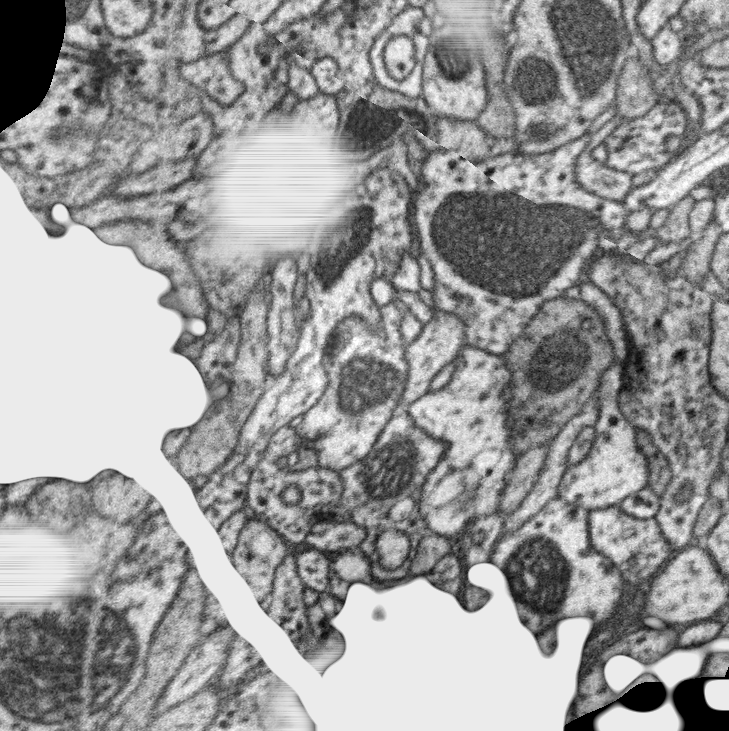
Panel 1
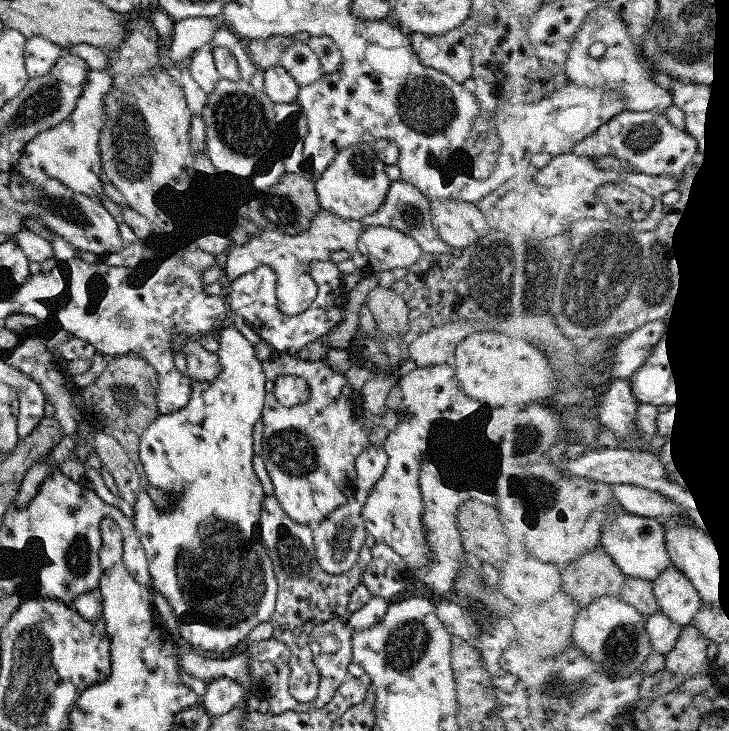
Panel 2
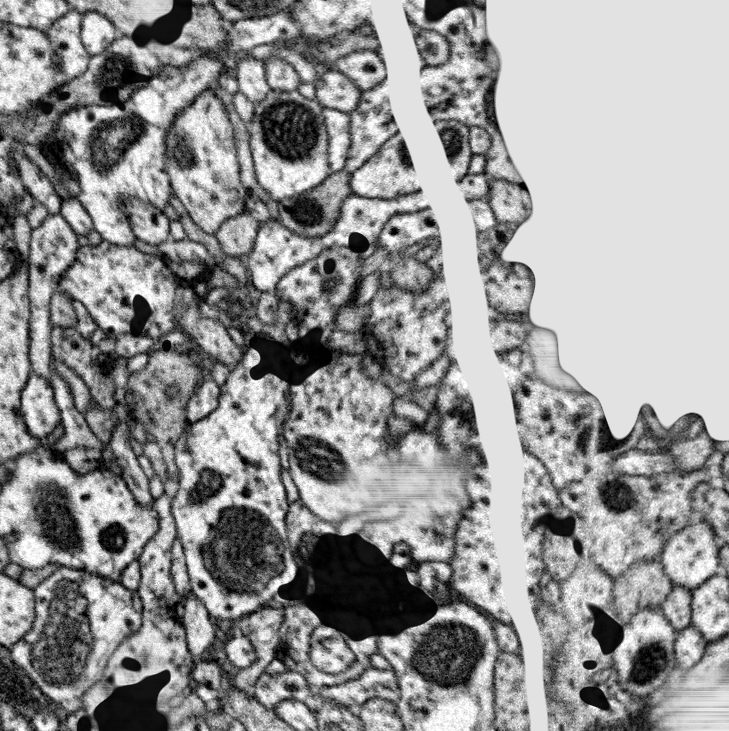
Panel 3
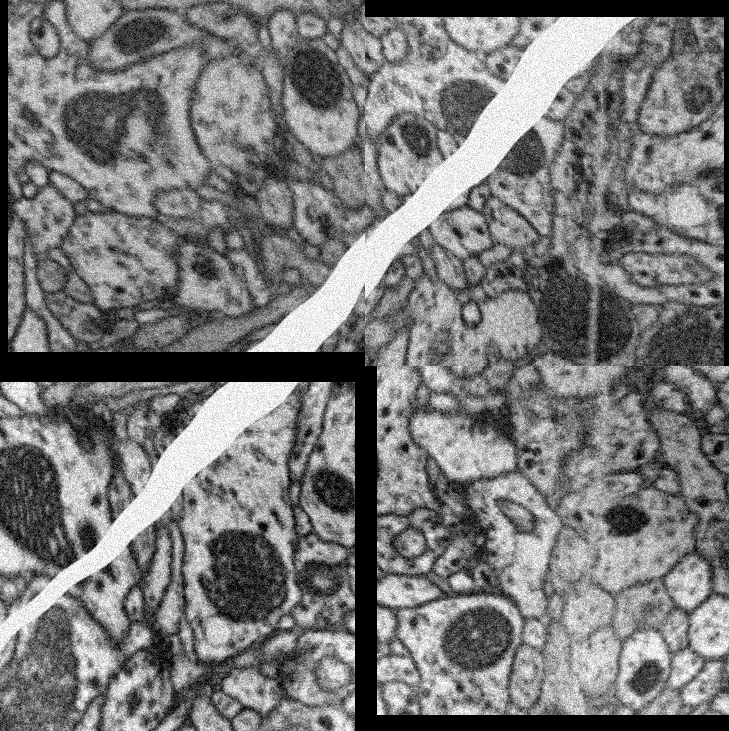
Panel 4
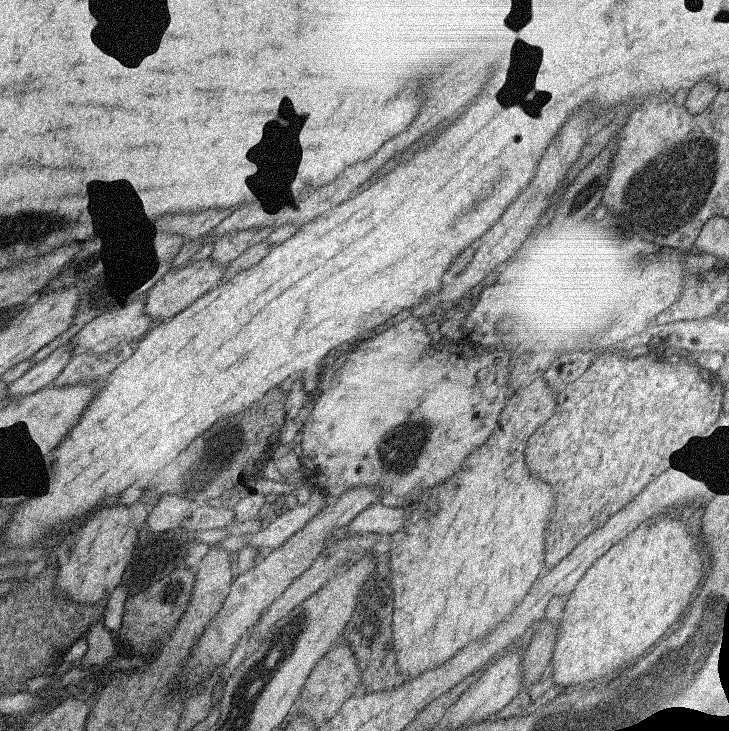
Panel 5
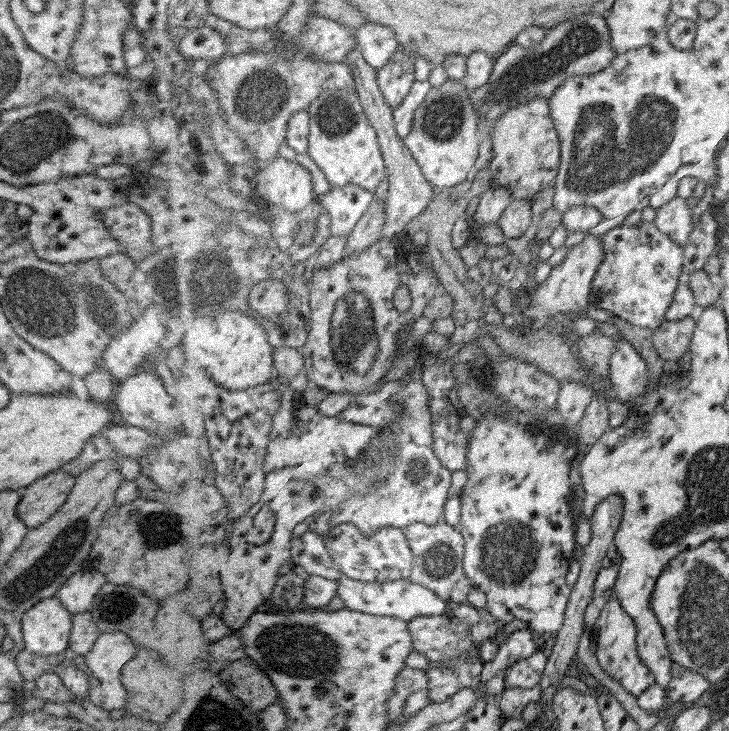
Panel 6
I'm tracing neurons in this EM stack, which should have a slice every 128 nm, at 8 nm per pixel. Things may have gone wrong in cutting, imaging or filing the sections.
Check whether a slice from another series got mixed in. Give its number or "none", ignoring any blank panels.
5

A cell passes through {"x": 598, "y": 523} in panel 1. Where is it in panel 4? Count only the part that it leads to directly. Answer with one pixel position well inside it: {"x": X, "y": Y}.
{"x": 61, "y": 662}

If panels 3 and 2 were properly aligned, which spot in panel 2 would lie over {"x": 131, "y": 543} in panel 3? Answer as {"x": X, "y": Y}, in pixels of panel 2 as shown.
{"x": 91, "y": 565}

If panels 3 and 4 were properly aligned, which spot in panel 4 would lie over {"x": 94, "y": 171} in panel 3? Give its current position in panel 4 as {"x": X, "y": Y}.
{"x": 90, "y": 146}

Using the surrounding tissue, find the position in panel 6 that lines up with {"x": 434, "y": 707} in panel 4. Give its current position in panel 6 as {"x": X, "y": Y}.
{"x": 369, "y": 723}

